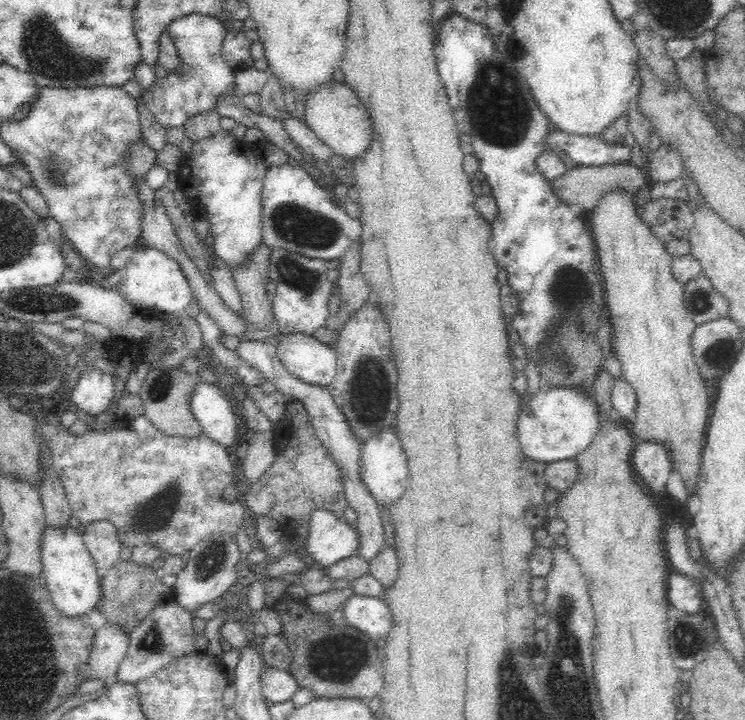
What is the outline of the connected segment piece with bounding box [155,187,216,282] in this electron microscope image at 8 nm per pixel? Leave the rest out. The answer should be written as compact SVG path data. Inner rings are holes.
M166 187L156 190L155 198L162 201L169 220L172 221L174 231L180 240L181 246L188 256L195 262L198 270L210 282L210 273L208 273L208 262L216 261L213 256L213 250L205 246L197 236L197 232L192 226L192 220L178 206L174 199L173 192Z

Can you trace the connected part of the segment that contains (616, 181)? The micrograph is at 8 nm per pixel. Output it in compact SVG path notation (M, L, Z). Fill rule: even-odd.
M628 162L598 167L576 166L562 174L560 178L550 181L550 185L556 191L560 201L564 201L566 205L577 204L582 207L582 210L592 211L600 204L600 200L604 200L604 196L610 194L610 192L632 193L638 191L641 187L648 186L648 177L644 168L638 168L638 166L628 164Z

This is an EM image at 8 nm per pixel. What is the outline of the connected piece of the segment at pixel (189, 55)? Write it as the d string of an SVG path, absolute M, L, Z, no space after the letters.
M192 13L172 20L167 29L178 51L180 68L178 72L157 76L150 88L142 89L142 96L139 98L165 129L183 126L192 116L210 111L217 113L219 98L222 95L237 93L236 69L224 61L221 53L226 29L218 19L210 15Z

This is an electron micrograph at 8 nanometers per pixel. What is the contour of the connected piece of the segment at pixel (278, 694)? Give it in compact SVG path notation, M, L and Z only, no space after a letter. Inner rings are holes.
M266 666L262 676L262 691L268 704L287 702L298 691L299 685L290 672Z

